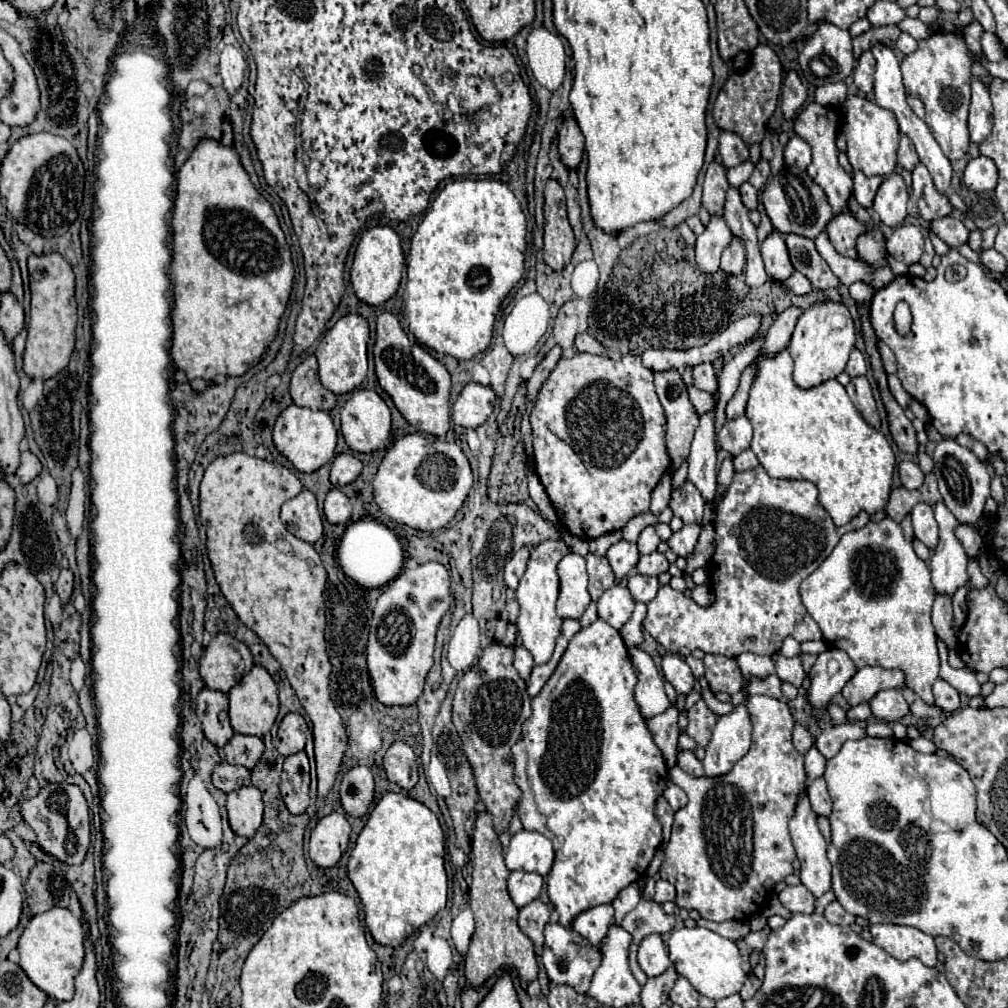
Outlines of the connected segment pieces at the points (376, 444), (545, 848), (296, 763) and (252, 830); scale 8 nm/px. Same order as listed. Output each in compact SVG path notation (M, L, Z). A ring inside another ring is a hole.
M356 390L352 396L346 400L346 404L340 410L340 420L342 420L342 434L346 444L356 450L356 452L374 452L386 446L386 440L390 436L390 408L382 400L380 394L374 390Z
M520 830L512 836L510 846L504 852L504 860L508 870L548 876L554 864L554 848L550 838L546 838L544 834Z
M306 752L292 754L284 760L280 792L290 814L304 814L310 804L310 765Z
M242 786L240 790L230 792L226 810L232 830L244 838L252 838L262 824L264 802L260 790L256 786Z

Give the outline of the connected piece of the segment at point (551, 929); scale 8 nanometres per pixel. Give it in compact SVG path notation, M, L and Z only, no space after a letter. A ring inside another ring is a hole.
M546 924L544 930L544 952L542 952L542 962L546 966L548 978L556 984L566 984L570 988L574 988L580 994L586 994L592 974L600 964L600 952L594 950L580 934L576 934L574 930L566 930L562 924Z

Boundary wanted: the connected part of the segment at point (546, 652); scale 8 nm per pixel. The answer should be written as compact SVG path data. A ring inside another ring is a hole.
M546 540L534 546L528 568L524 576L520 578L520 586L516 590L516 600L520 604L520 616L518 616L518 634L522 638L522 644L530 654L534 656L536 664L544 664L552 658L556 638L560 634L562 620L556 616L556 600L558 600L558 582L556 582L556 566L558 562L568 554L568 546L562 540Z

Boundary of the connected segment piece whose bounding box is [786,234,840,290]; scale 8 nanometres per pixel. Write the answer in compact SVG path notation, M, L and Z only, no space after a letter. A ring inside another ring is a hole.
M788 234L786 246L788 246L792 266L798 272L802 272L804 276L808 276L810 282L814 284L814 288L824 290L824 288L838 288L840 286L840 280L832 274L832 270L820 258L820 254L816 252L816 246L810 238L802 238L798 234Z

